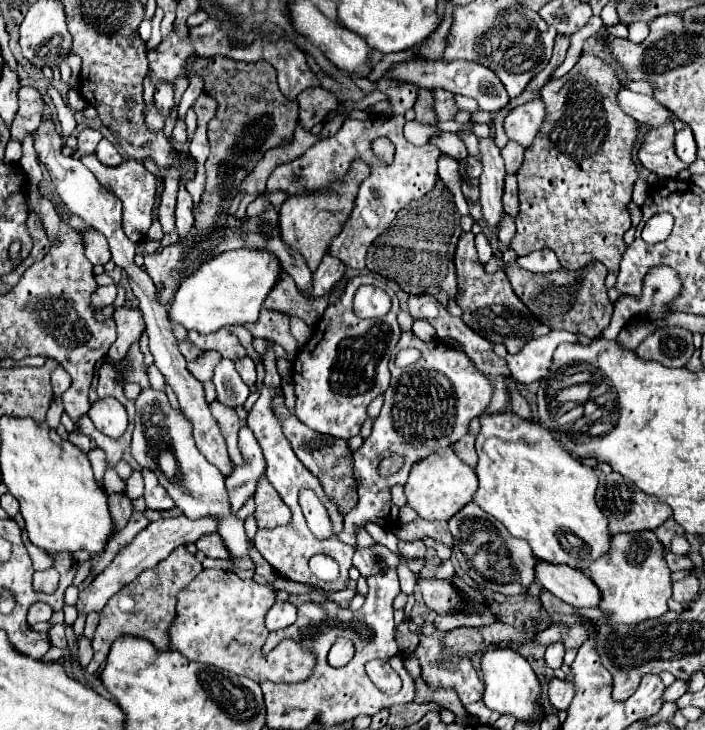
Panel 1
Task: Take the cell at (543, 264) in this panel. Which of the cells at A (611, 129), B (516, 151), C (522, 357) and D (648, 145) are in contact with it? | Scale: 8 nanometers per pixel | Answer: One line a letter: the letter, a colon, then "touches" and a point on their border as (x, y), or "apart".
A: touches (543, 248)
B: apart
C: apart
D: apart

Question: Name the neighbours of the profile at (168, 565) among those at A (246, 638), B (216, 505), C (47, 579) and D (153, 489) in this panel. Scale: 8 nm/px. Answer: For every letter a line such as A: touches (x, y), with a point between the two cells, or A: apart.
A: touches (176, 609)
B: apart
C: apart
D: apart

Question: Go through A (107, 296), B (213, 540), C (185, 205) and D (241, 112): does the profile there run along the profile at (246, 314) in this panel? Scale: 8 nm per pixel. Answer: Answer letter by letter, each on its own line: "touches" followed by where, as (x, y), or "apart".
A: apart
B: apart
C: apart
D: touches (187, 277)

